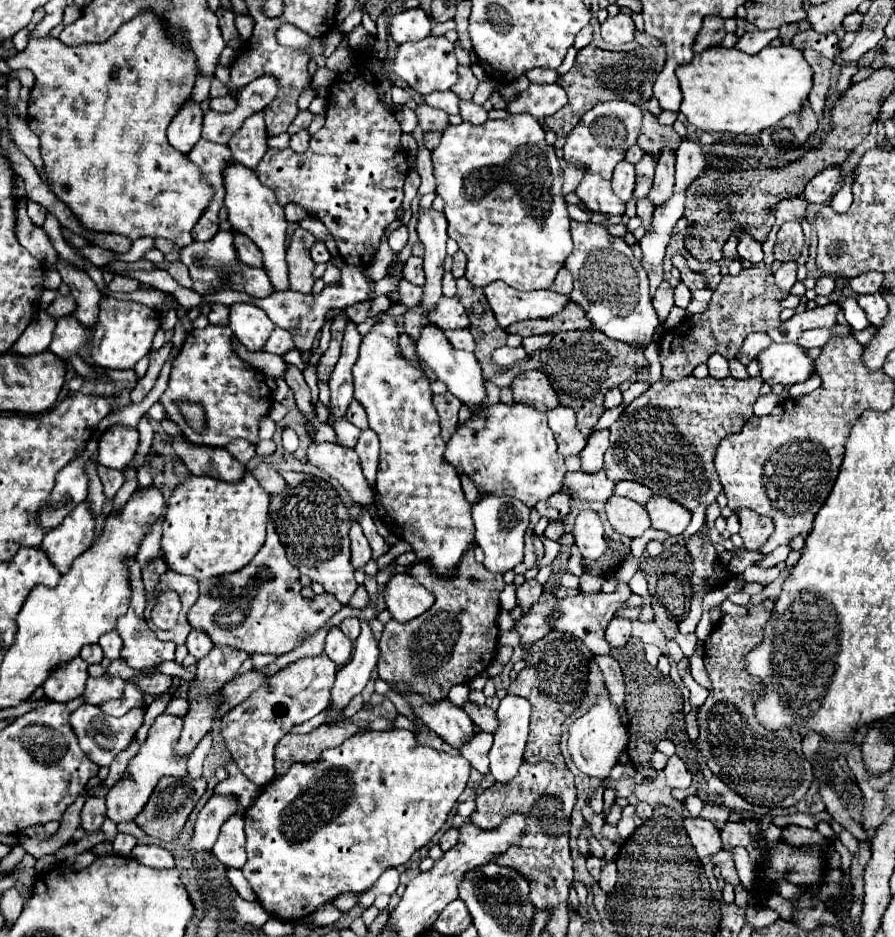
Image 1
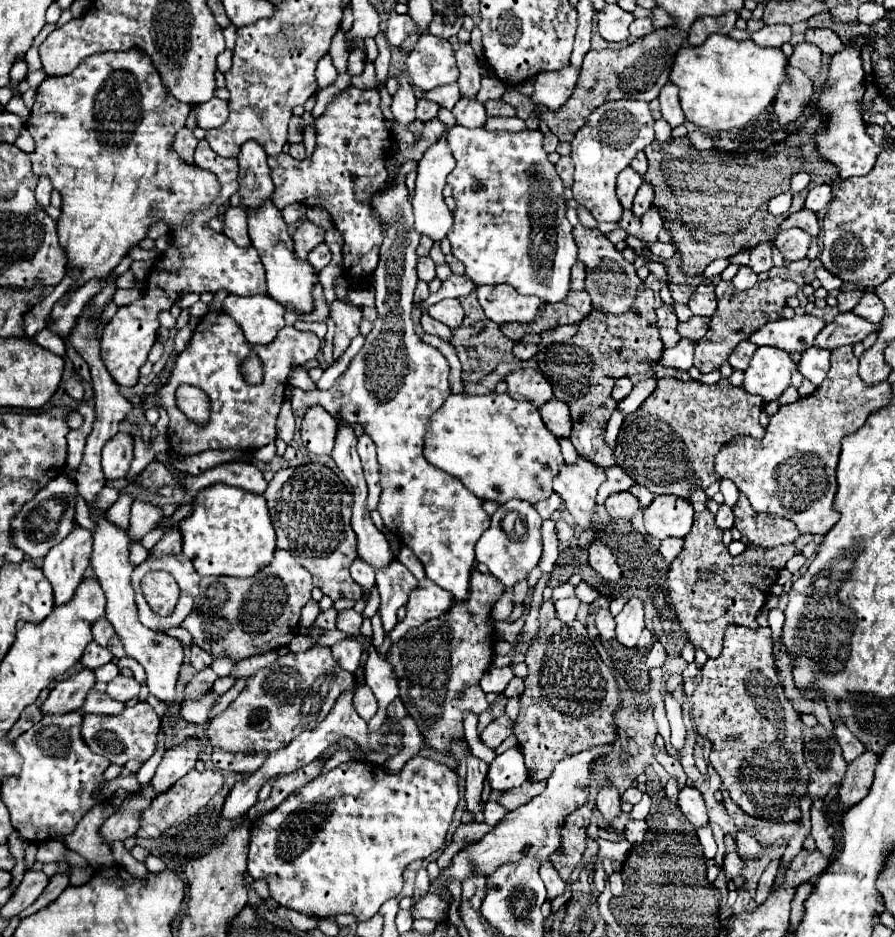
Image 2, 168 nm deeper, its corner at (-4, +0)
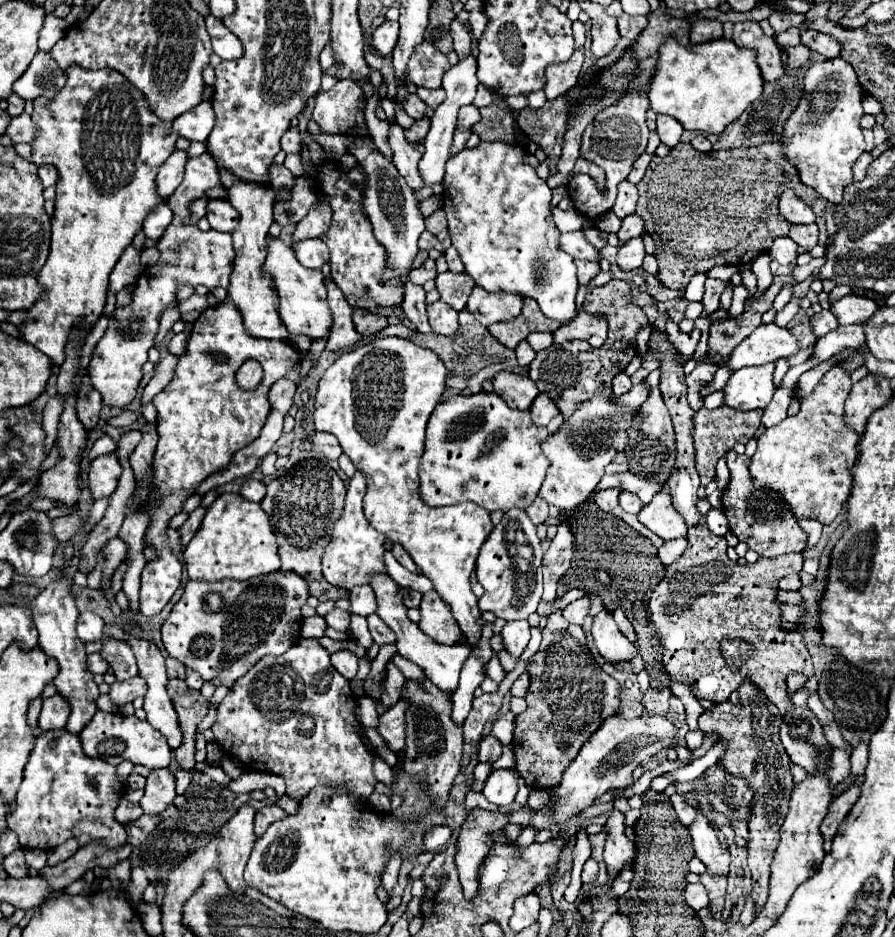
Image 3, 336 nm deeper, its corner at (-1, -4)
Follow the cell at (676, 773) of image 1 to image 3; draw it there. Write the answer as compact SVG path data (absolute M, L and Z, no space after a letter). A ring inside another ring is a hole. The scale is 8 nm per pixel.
M697 811L697 817L691 825L687 825L691 837L693 837L693 847L695 847L695 855L707 865L709 873L715 875L727 875L729 873L729 851L725 851L719 841L717 835L713 833L713 829L707 823L707 817Z

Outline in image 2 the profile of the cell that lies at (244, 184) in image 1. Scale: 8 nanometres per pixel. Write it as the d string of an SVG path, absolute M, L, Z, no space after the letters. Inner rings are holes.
M266 201L264 207L260 207L258 211L248 211L248 233L266 271L268 295L292 311L312 313L314 311L312 287L318 283L318 271L312 267L310 261L300 261L294 255L292 237L288 235L286 223L272 201Z

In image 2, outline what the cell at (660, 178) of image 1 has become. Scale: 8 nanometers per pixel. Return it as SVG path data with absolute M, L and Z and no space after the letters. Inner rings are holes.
M652 207L652 209L642 217L642 227L640 227L638 235L636 235L636 237L642 241L642 247L644 247L644 249L650 249L650 245L656 241L658 233L660 233L660 229L662 229L662 217L660 217L658 209Z

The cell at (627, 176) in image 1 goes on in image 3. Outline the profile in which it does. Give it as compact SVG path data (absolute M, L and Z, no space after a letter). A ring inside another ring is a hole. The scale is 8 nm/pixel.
M621 181L621 183L619 183L619 195L617 195L617 201L615 201L615 205L613 205L613 213L615 213L617 217L621 217L621 219L627 217L629 213L635 211L637 199L639 199L637 187L635 187L633 183L629 183L629 181Z

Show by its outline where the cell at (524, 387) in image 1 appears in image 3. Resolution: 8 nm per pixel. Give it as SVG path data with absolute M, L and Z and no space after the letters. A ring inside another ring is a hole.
M499 371L493 377L493 391L511 407L511 409L529 409L535 397L539 395L535 383L517 373Z

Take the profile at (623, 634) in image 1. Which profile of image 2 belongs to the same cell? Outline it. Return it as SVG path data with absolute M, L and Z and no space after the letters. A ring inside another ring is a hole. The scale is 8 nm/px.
M630 599L616 617L616 639L626 647L636 647L644 629L644 607L640 599Z

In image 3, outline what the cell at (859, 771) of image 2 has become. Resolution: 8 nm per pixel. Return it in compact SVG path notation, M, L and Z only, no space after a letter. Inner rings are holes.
M851 785L837 799L833 799L833 803L829 805L829 813L825 815L825 819L821 823L821 833L823 833L825 839L829 839L829 837L833 837L837 833L839 823L845 819L845 815L857 803L859 795L861 795L861 785Z

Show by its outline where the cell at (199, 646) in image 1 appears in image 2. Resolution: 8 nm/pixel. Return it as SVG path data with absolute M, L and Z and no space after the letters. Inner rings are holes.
M192 645L190 649L192 649L192 651L190 651L190 663L192 663L192 667L194 667L196 671L202 671L202 669L206 669L206 667L212 665L214 659L212 659L204 649L200 649L200 647L196 647L196 645Z

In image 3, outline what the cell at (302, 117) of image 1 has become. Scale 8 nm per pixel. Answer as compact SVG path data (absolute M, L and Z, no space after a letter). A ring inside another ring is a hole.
M289 127L281 139L281 149L285 153L299 153L301 151L301 133L299 127Z

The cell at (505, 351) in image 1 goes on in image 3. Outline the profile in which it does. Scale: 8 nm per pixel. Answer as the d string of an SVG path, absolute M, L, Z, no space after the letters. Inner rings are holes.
M521 341L521 343L517 345L515 353L517 353L517 361L519 361L521 367L527 367L527 365L535 359L535 351L529 347L527 341Z

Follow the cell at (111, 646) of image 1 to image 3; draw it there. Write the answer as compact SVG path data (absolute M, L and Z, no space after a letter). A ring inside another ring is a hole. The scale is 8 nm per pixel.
M81 613L77 621L77 635L83 643L87 641L99 641L103 637L103 619L95 613Z

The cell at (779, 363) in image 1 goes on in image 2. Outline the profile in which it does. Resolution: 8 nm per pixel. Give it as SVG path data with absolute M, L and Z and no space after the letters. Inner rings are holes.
M762 347L756 349L750 367L744 371L744 381L740 387L752 395L762 397L764 401L774 401L786 387L790 387L790 375L796 369L798 365L786 351Z

